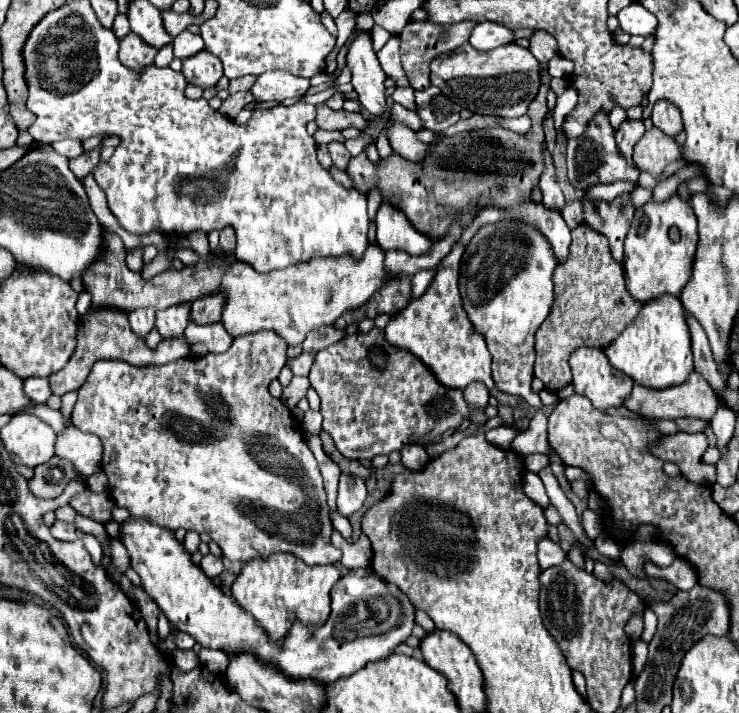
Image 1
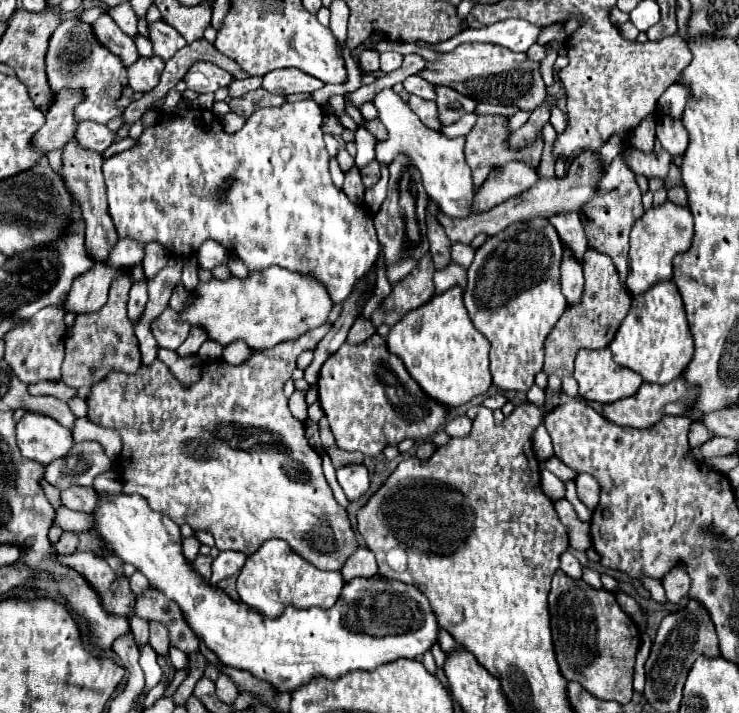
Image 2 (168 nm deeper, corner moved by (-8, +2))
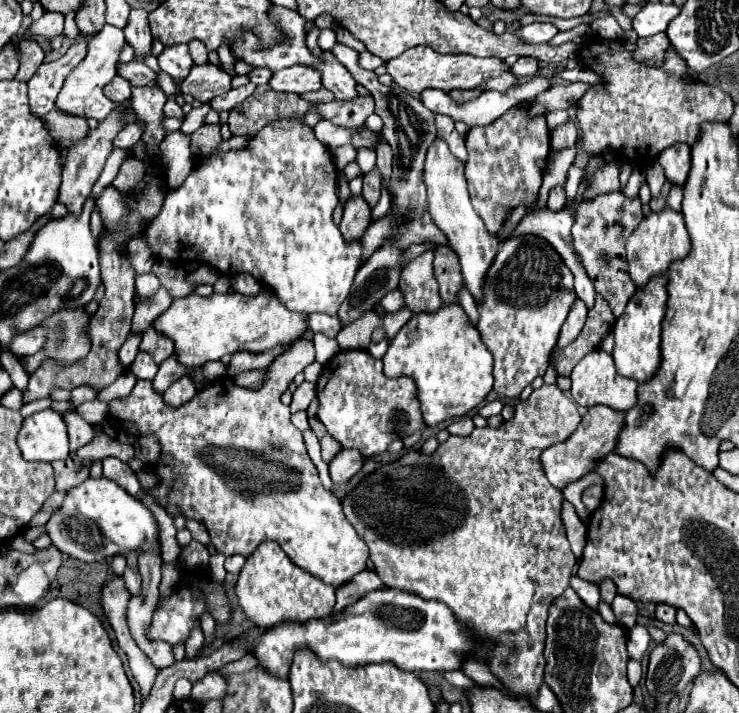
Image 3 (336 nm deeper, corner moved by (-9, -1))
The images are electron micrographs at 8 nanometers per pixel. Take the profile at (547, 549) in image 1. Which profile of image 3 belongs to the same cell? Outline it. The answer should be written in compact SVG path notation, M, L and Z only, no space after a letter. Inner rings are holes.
M572 575L570 577L570 587L580 595L580 599L590 605L592 609L598 609L598 601L600 601L600 589L598 585L592 585L592 581L582 581L580 577Z

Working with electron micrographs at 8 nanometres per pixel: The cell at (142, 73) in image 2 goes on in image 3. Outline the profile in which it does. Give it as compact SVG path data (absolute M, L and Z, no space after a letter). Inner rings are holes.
M158 85L152 87L132 87L132 109L136 117L146 123L142 141L146 145L158 145L166 131L162 129L162 107L166 103L166 95Z

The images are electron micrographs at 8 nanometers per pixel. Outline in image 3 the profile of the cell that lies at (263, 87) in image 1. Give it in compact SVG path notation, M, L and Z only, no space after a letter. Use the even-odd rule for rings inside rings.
M294 65L294 67L288 67L288 69L276 71L272 75L272 79L268 81L268 85L276 91L298 93L298 95L322 89L320 73L316 73L316 69L306 67L306 65Z

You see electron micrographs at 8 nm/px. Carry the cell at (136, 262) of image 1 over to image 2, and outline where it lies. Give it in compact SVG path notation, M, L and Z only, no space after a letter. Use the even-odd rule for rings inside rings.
M97 262L91 272L73 282L71 294L67 296L63 308L73 314L99 312L107 302L107 286L111 284L111 278L115 278L115 274L127 274L127 270Z

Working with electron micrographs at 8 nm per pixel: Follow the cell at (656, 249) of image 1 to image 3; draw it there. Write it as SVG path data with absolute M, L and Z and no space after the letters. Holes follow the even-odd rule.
M670 207L662 209L660 213L650 213L642 219L642 223L634 229L634 233L626 241L626 255L628 255L628 273L632 281L640 287L650 281L654 275L662 275L668 271L668 265L676 259L684 259L690 253L690 237L684 225L684 217L680 211Z

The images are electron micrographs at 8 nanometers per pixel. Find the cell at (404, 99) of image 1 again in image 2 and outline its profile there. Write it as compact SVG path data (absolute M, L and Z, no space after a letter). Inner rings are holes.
M411 96L407 104L409 104L409 108L419 116L419 120L421 120L427 128L431 128L431 130L435 130L435 132L441 132L443 124L441 124L441 120L439 120L437 104L435 104L435 102L427 102L427 100L423 100L423 98Z

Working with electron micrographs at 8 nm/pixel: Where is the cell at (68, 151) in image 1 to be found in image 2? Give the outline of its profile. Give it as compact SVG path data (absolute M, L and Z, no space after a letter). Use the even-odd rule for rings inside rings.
M81 122L75 138L79 140L79 144L83 144L83 148L95 150L95 152L103 152L103 150L107 150L115 142L117 134L111 132L105 124Z

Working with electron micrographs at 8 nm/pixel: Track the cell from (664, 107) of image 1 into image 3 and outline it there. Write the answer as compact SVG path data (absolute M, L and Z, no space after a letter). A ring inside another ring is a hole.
M686 143L672 145L658 155L658 163L664 167L668 181L676 185L684 185L690 171L690 147Z

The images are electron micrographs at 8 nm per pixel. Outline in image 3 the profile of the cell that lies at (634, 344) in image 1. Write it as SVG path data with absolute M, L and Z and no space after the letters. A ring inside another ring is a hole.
M664 275L652 277L644 287L640 287L632 299L626 305L626 311L616 319L612 327L612 335L616 339L614 345L614 361L616 369L624 377L632 377L638 383L650 381L656 371L660 369L662 353L660 353L660 335L662 335L662 321L666 315L666 303L668 303L668 293L666 293L666 283L668 279Z

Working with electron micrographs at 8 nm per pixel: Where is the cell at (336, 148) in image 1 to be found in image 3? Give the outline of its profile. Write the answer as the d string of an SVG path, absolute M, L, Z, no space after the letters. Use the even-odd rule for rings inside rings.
M350 195L344 203L344 217L340 223L340 231L346 241L354 237L362 237L366 227L370 225L370 205L362 195Z

